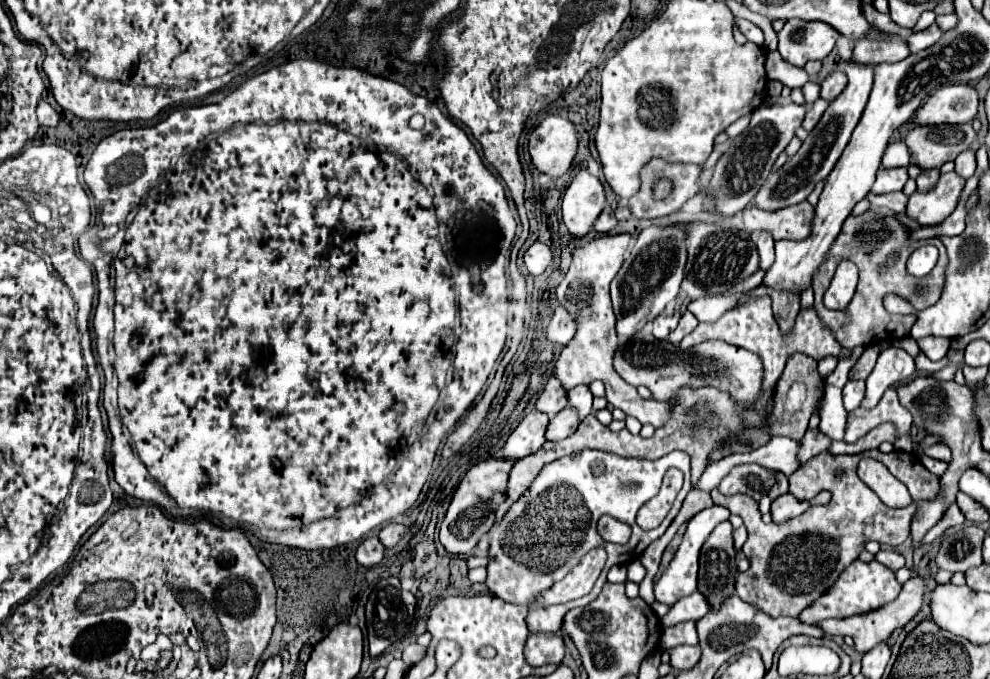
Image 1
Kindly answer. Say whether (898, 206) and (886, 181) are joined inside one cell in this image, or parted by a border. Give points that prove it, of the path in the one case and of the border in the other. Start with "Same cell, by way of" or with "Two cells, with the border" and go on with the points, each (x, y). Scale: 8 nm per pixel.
Two cells, with the border (870, 193), (882, 195), (896, 191), (903, 191)

